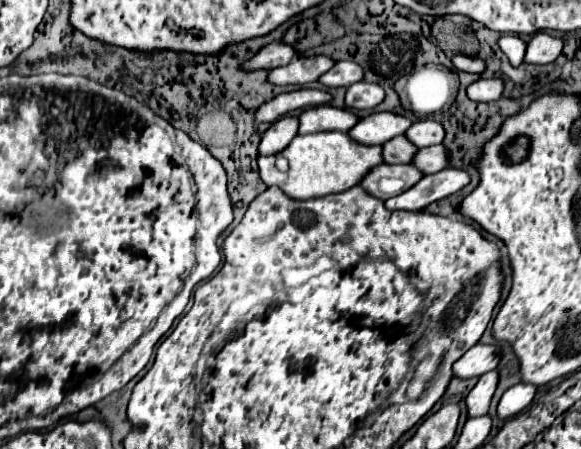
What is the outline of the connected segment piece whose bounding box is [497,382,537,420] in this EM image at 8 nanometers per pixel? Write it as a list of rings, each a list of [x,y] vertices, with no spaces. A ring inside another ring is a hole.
[[[523,382],[511,386],[511,388],[503,394],[503,398],[501,398],[501,402],[499,402],[499,408],[497,408],[499,418],[503,418],[503,420],[505,420],[505,418],[513,418],[513,416],[519,414],[521,410],[525,410],[525,408],[531,404],[531,400],[533,400],[535,390],[537,390],[535,386],[523,384]]]

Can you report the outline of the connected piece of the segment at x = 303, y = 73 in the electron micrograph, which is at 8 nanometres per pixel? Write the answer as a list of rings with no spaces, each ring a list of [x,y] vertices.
[[[297,56],[287,66],[279,66],[269,72],[269,82],[287,86],[287,84],[307,84],[315,82],[323,72],[335,66],[335,60],[329,56]]]

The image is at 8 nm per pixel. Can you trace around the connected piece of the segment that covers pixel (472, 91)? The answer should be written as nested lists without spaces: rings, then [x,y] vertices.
[[[479,78],[467,88],[467,94],[475,102],[493,102],[503,94],[503,78]]]

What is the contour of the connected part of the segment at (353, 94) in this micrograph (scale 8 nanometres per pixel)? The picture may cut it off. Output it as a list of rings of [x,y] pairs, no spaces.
[[[365,80],[351,84],[347,88],[347,96],[345,96],[347,108],[353,108],[353,110],[375,108],[383,100],[385,100],[383,88],[379,84],[371,84],[371,82],[365,82]]]

